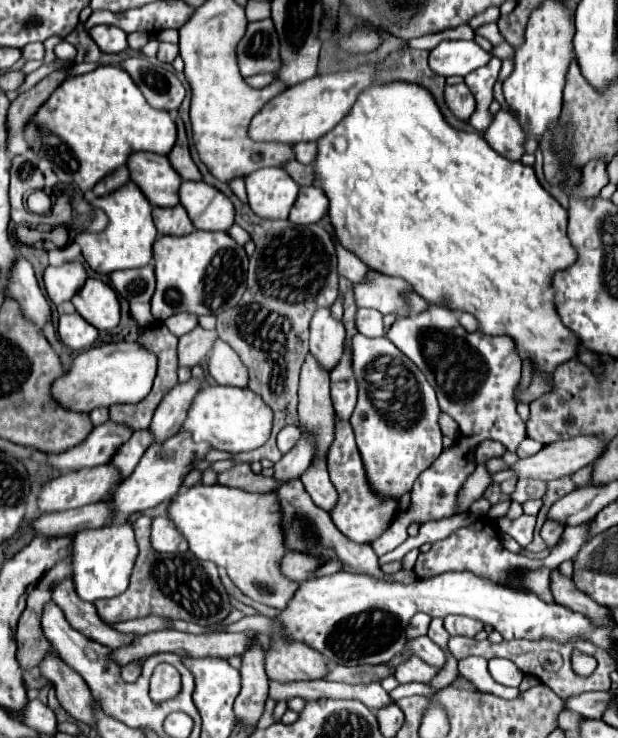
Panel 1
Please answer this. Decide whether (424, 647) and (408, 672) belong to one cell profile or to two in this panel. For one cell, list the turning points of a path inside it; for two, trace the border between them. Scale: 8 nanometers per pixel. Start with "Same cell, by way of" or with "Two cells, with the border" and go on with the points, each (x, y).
Two cells, with the border (410, 654), (415, 654), (416, 656), (418, 656), (418, 658), (423, 659), (425, 663), (432, 665), (434, 668), (436, 668), (436, 670), (438, 670)

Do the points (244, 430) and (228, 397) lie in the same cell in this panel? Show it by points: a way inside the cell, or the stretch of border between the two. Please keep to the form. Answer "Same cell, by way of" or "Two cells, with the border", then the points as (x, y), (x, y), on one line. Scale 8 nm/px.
Same cell, by way of (232, 416)

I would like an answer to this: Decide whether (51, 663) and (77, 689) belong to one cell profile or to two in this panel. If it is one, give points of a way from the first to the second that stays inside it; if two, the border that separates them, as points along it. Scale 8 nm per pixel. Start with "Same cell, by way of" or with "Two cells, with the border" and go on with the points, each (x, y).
Same cell, by way of (66, 674)

